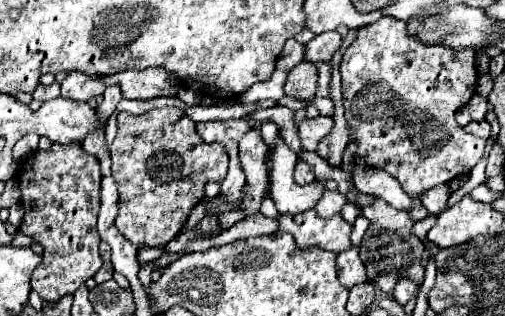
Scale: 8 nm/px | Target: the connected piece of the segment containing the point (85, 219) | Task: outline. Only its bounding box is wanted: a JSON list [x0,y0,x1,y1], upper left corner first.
[17,142,101,300]

